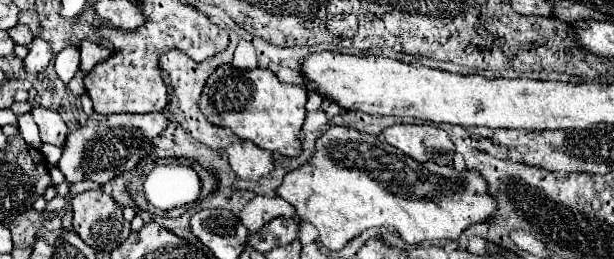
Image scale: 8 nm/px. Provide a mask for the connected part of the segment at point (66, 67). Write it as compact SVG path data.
M66 46L56 58L54 58L54 68L56 68L56 74L60 76L60 80L64 84L68 84L72 80L72 76L76 74L80 66L80 52L76 46Z

